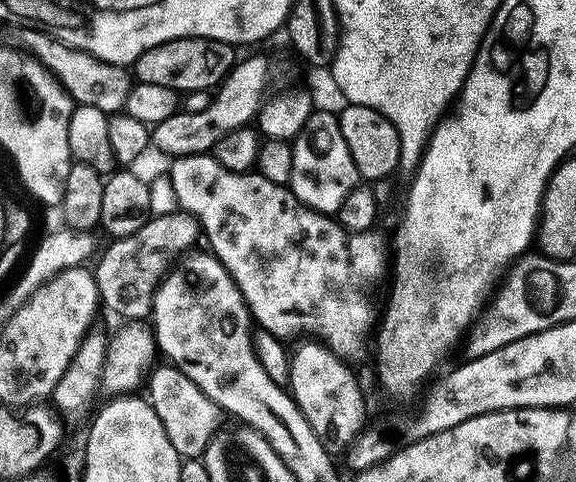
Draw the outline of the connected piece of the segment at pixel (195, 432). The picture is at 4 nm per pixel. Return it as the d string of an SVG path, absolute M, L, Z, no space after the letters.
M174 366L166 367L150 369L149 379L145 384L149 403L157 414L157 418L161 418L161 426L165 430L169 442L173 442L173 450L177 450L177 454L181 458L202 457L207 444L216 439L214 436L215 431L219 428L221 410L184 372Z

